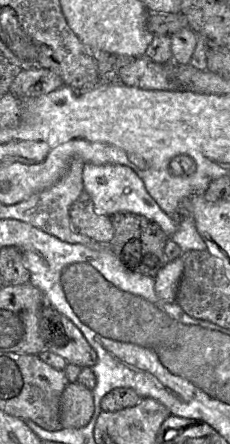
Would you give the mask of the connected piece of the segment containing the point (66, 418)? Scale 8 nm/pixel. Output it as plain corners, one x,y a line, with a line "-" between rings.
69,382
60,399
62,428
82,428
94,413
93,391
78,382

